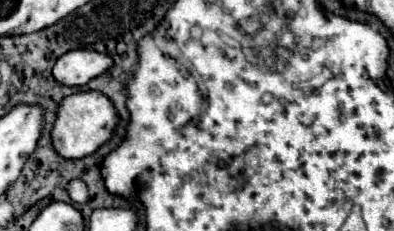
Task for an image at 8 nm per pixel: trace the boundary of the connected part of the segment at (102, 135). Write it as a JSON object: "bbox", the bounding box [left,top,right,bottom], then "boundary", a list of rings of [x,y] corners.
{"bbox":[52,91,120,159],"boundary":[[[98,91],[76,93],[76,95],[66,97],[60,103],[58,119],[56,119],[54,131],[52,131],[52,143],[62,157],[82,159],[82,157],[94,153],[96,149],[100,149],[114,135],[118,123],[120,123],[120,117],[114,109],[114,103],[104,93],[98,93]]]}

